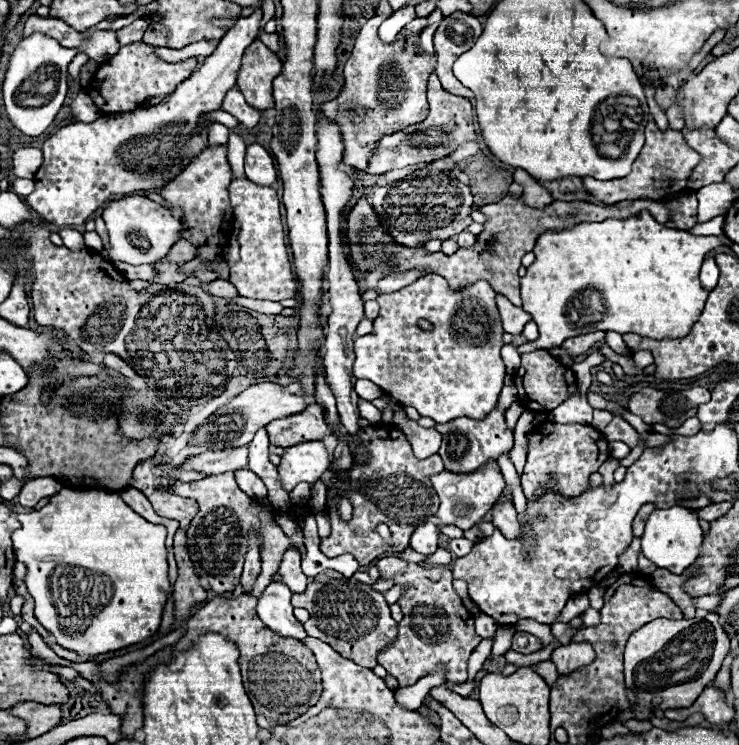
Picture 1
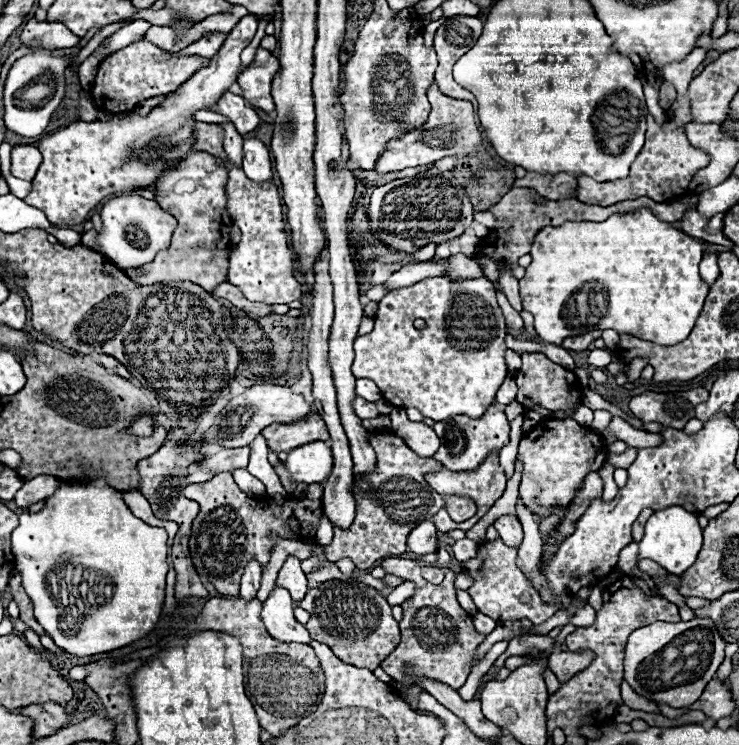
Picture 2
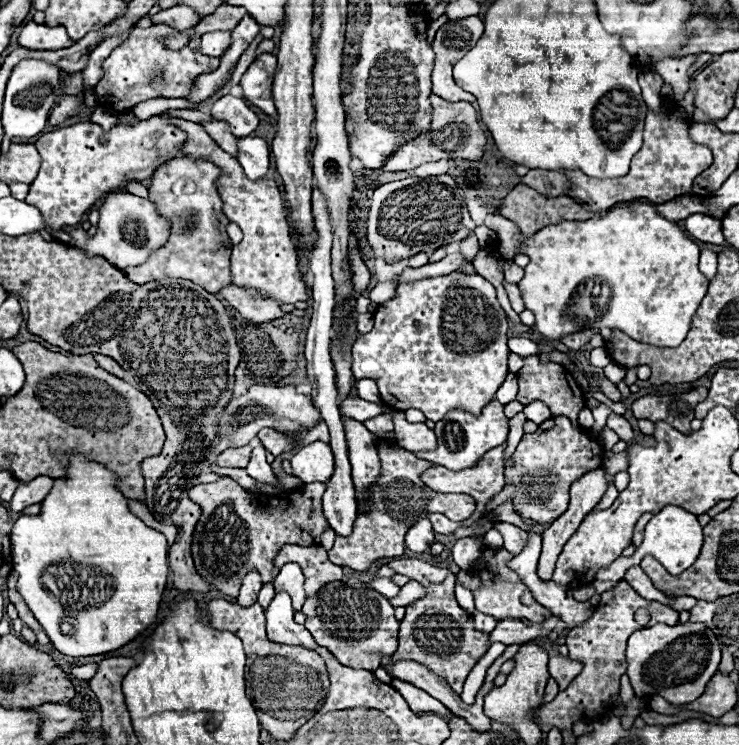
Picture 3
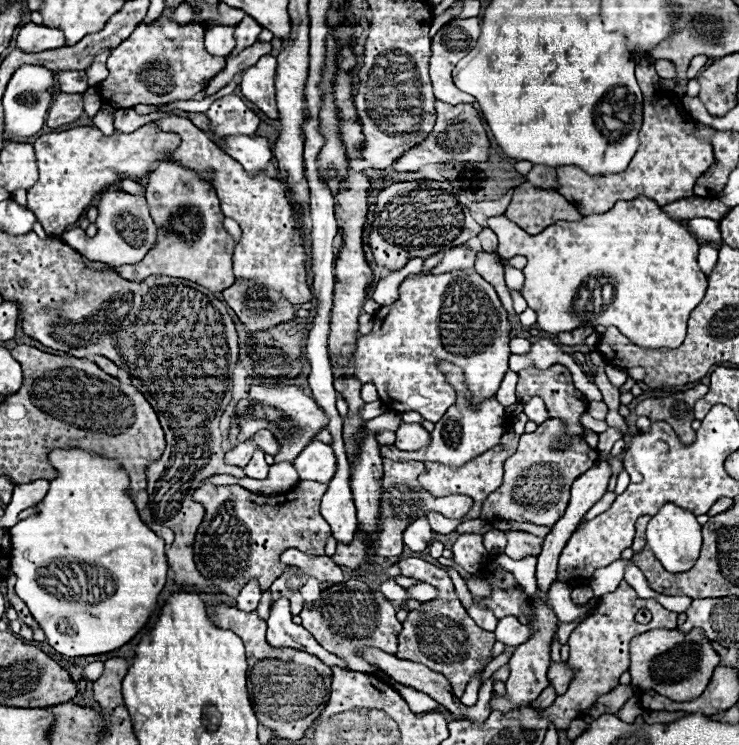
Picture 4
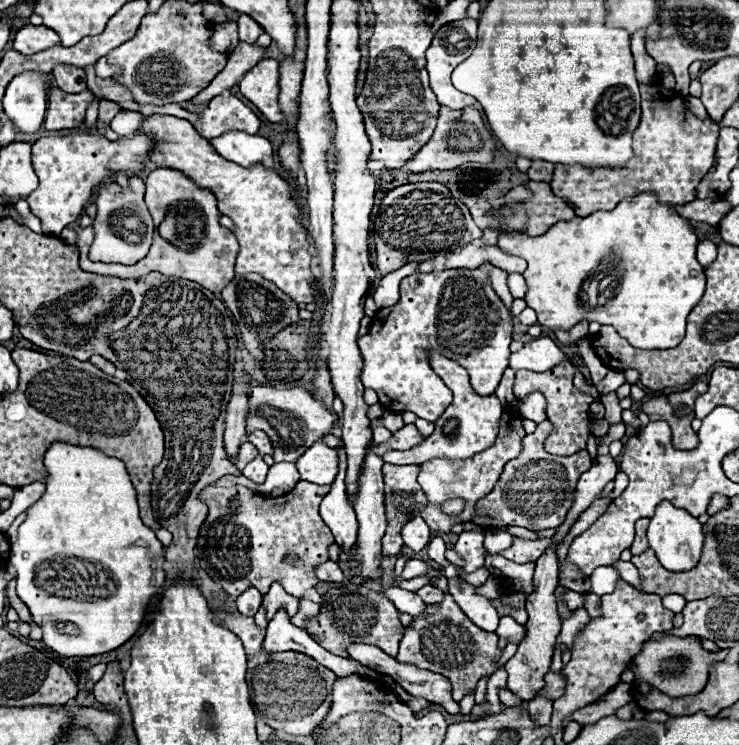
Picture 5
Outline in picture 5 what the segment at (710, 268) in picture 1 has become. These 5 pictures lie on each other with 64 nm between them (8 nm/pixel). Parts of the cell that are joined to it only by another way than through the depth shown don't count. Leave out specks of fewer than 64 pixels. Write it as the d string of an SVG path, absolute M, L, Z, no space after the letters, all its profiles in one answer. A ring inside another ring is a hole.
M702 240L698 244L698 262L708 268L716 260L716 244L710 240Z

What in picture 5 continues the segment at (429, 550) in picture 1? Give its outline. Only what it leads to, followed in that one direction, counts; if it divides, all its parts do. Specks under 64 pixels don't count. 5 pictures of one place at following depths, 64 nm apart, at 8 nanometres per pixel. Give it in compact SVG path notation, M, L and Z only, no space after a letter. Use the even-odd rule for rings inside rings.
M416 516L416 518L412 518L410 522L404 524L402 538L404 538L404 544L408 548L412 548L414 552L420 552L430 542L430 528L420 516Z

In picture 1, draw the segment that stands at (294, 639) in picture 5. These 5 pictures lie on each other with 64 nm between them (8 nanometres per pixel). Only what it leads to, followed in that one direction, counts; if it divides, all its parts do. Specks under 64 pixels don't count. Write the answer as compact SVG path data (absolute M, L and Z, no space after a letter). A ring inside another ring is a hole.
M270 582L262 596L258 598L256 610L260 620L276 634L286 636L286 638L296 638L304 640L306 632L302 624L294 618L292 614L292 604L290 604L290 588L282 582Z

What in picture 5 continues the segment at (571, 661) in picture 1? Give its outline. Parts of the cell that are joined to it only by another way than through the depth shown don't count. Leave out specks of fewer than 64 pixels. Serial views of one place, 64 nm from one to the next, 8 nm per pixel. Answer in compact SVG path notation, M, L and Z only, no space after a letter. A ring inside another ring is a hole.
M548 672L548 674L544 676L544 680L546 680L546 686L542 688L540 696L548 696L548 698L556 700L556 698L560 698L560 696L564 694L566 680L564 680L562 672Z

